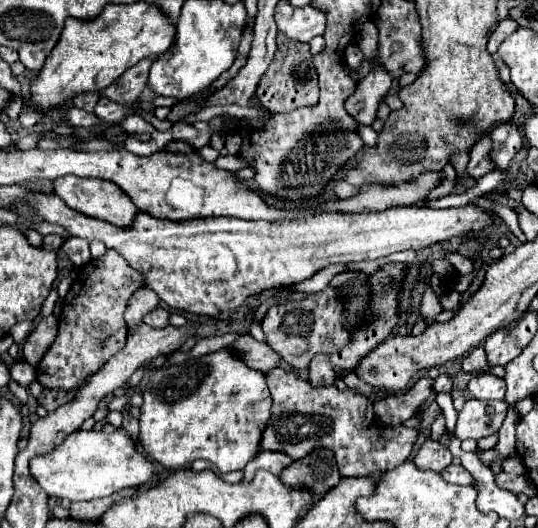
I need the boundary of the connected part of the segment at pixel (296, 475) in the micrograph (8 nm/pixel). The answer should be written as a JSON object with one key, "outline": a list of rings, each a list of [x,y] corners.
{"outline":[[[329,449],[311,451],[307,457],[287,467],[281,475],[281,481],[285,485],[291,485],[293,489],[303,487],[309,493],[317,495],[317,499],[323,497],[331,487],[335,487],[339,479],[341,475],[335,463],[335,455]]]}

